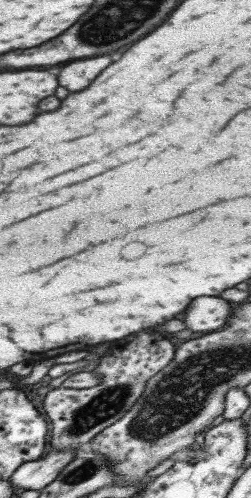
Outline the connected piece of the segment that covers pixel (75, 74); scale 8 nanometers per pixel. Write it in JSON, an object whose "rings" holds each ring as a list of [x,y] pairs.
{"rings":[[[92,57],[84,61],[72,61],[58,71],[58,85],[68,91],[84,89],[104,67],[110,65],[110,57]]]}

